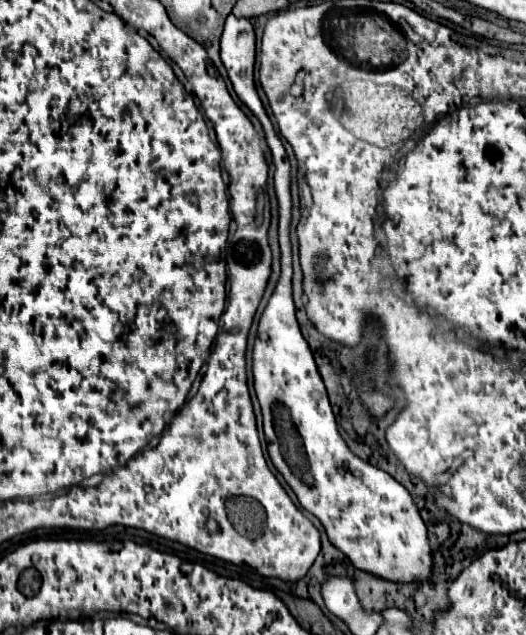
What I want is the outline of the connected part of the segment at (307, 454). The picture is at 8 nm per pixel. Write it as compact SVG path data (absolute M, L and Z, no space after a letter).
M227 16L221 36L221 60L233 82L239 100L259 118L265 130L265 140L275 164L275 192L279 200L279 244L281 244L281 278L261 314L259 332L267 334L267 342L257 339L253 348L252 372L257 398L263 410L263 428L267 450L273 466L283 474L285 482L297 494L299 504L317 516L329 536L329 542L339 548L355 568L375 574L397 584L427 584L431 586L431 550L427 526L411 498L411 494L387 472L357 458L337 432L337 422L317 372L313 354L301 336L295 304L291 296L293 252L291 252L291 164L275 128L255 90L255 32L249 20Z

